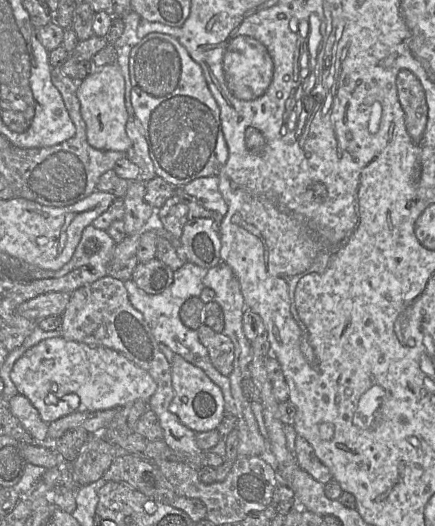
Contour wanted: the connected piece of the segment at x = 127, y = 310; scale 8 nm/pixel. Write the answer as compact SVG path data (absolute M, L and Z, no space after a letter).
M104 276L72 292L70 301L62 314L61 332L61 336L66 340L113 349L145 370L156 383L156 390L148 400L148 408L159 420L163 430L162 439L190 466L196 469L204 466L205 452L197 446L196 432L186 427L168 409L174 397L170 363L160 351L159 342L153 336L143 315L129 301L127 290L121 280Z

